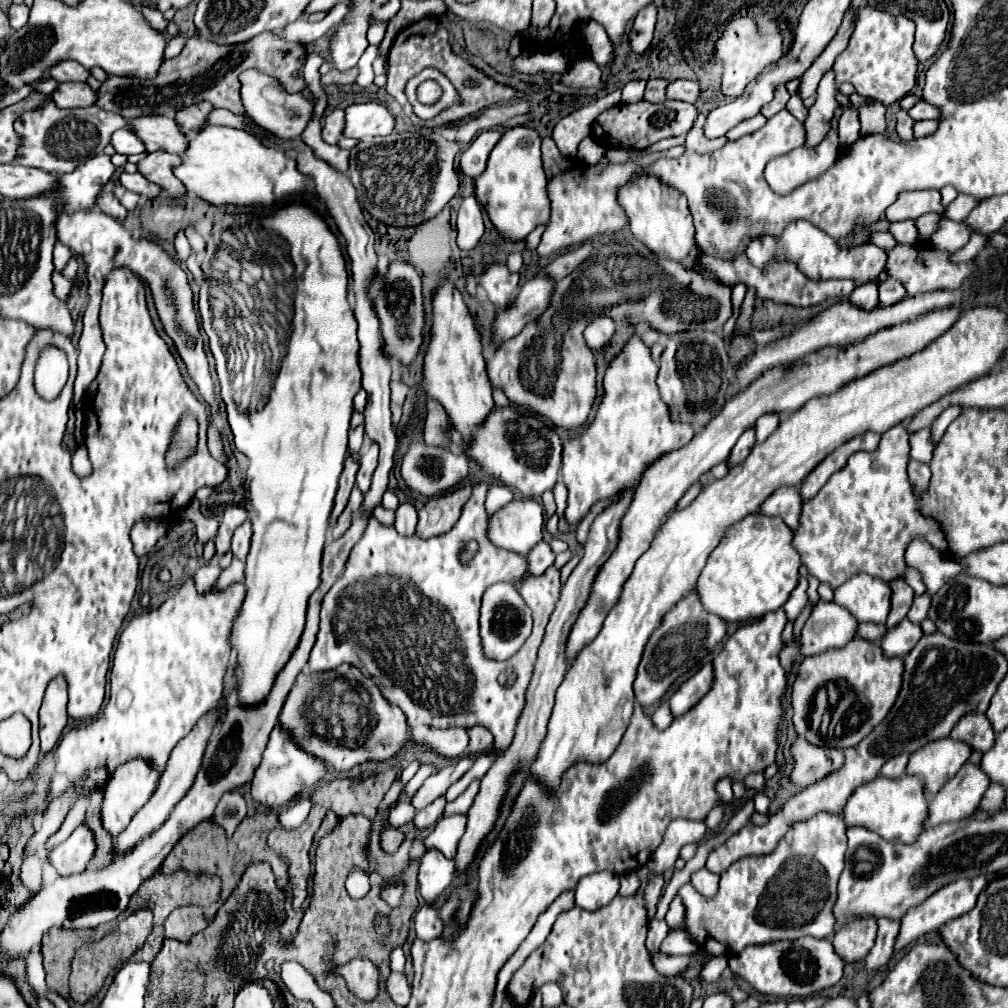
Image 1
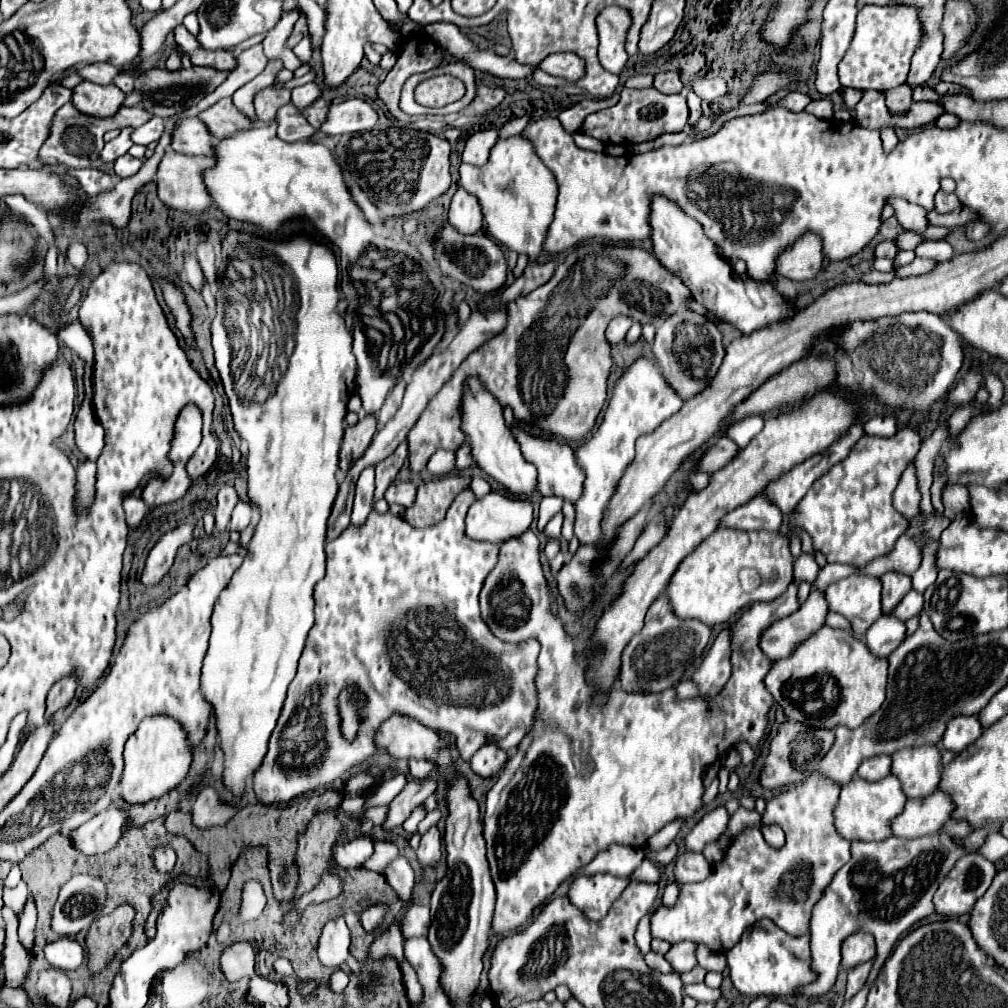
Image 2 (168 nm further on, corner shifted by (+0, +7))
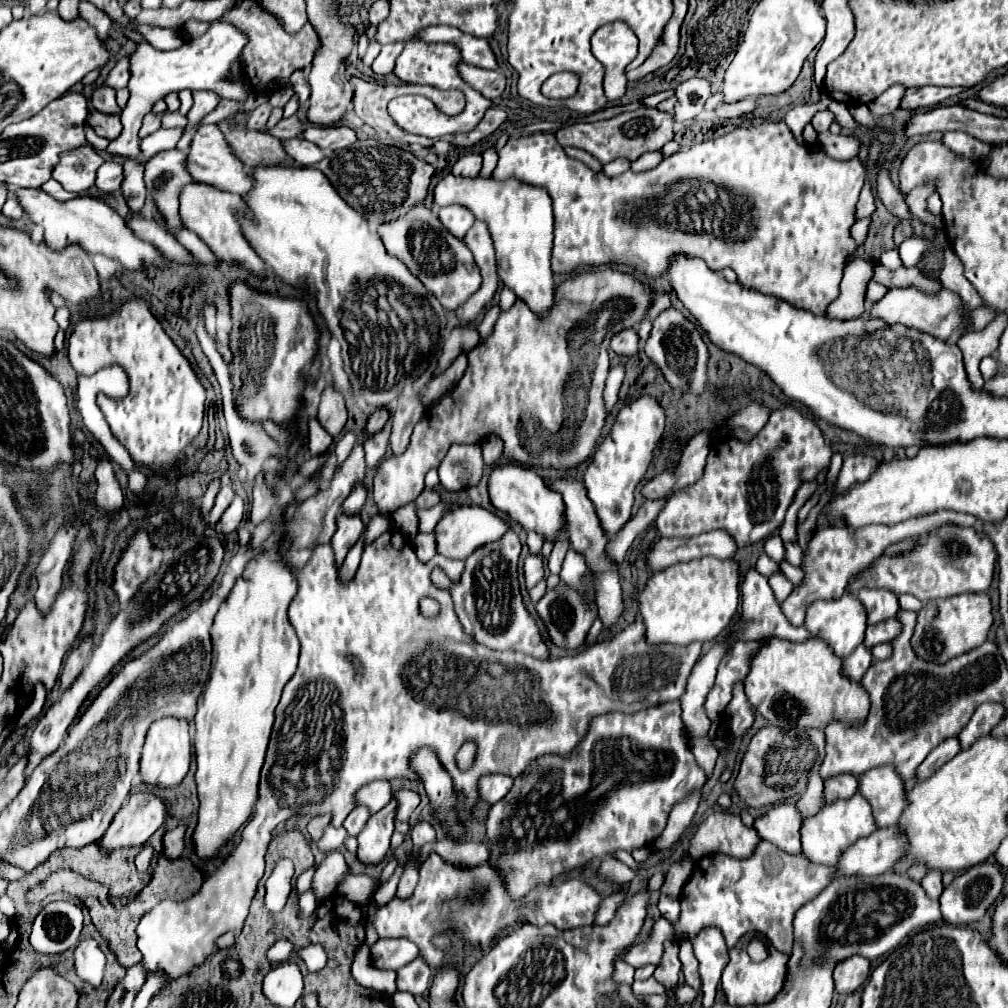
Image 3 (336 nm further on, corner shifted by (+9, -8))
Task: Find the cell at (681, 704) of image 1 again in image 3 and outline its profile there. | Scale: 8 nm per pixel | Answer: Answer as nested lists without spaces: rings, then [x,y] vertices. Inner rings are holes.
[[[750,570],[744,576],[744,582],[742,582],[742,614],[740,614],[740,620],[736,624],[732,624],[730,632],[726,634],[726,640],[732,640],[732,646],[734,646],[738,640],[760,640],[760,638],[770,638],[770,636],[792,640],[792,642],[804,642],[804,640],[814,638],[804,626],[796,628],[796,626],[788,624],[788,620],[780,612],[780,606],[776,604],[776,598],[774,598],[774,592],[768,584],[768,578],[762,576],[756,570]]]

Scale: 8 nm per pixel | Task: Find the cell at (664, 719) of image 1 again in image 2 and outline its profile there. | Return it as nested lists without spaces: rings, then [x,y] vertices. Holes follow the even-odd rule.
[[[681,681],[675,689],[677,689],[677,697],[681,697],[681,699],[699,697],[699,687],[695,685],[695,681]]]

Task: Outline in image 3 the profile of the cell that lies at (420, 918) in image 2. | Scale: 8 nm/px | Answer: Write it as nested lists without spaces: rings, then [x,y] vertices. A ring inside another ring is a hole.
[[[384,938],[372,946],[372,958],[378,968],[398,970],[404,964],[408,964],[410,960],[414,960],[418,954],[420,952],[418,952],[416,944],[412,944],[412,940],[404,940],[404,938],[392,938],[392,940]]]

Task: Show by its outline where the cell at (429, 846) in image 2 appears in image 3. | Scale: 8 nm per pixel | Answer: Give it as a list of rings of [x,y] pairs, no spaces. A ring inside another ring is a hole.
[[[418,822],[418,824],[410,830],[410,836],[412,836],[414,848],[422,848],[424,844],[434,842],[434,838],[436,838],[434,824],[430,824],[430,822]]]

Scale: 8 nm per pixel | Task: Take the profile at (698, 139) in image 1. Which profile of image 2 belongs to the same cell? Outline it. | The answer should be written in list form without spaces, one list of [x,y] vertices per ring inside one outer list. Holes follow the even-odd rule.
[[[691,89],[687,93],[687,105],[689,105],[689,125],[695,125],[695,121],[701,117],[701,99]]]

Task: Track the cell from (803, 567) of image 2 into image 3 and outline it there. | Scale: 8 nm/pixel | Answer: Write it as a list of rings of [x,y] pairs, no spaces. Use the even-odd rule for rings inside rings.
[[[786,542],[784,544],[786,546],[786,560],[792,564],[792,566],[798,566],[800,568],[800,564],[802,564],[802,548],[798,546],[798,544],[794,544],[794,542]]]

